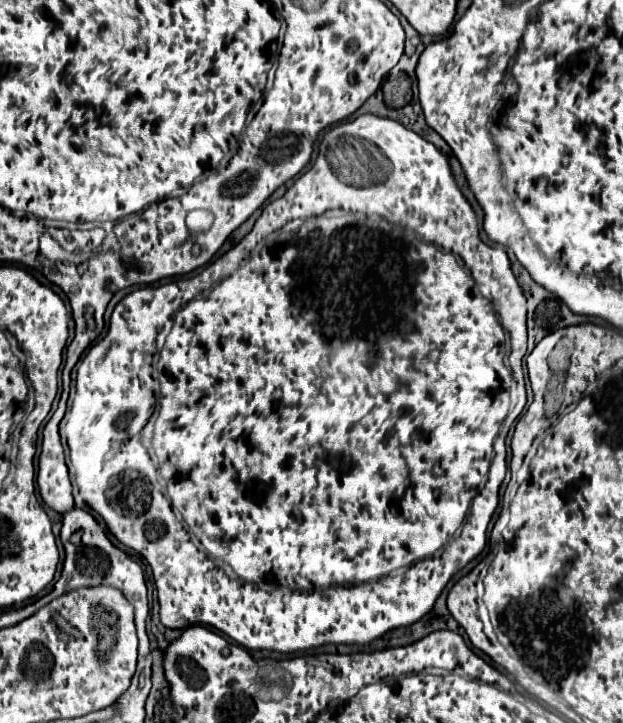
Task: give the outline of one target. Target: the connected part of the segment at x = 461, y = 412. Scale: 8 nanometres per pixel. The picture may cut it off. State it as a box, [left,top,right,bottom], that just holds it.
[59,114,527,654]

